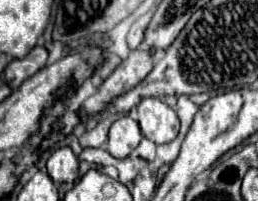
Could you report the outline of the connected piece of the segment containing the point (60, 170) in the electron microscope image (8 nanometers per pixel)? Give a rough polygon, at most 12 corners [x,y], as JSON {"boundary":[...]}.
{"boundary":[[69,146],[57,148],[47,160],[53,182],[73,182],[79,160]]}

